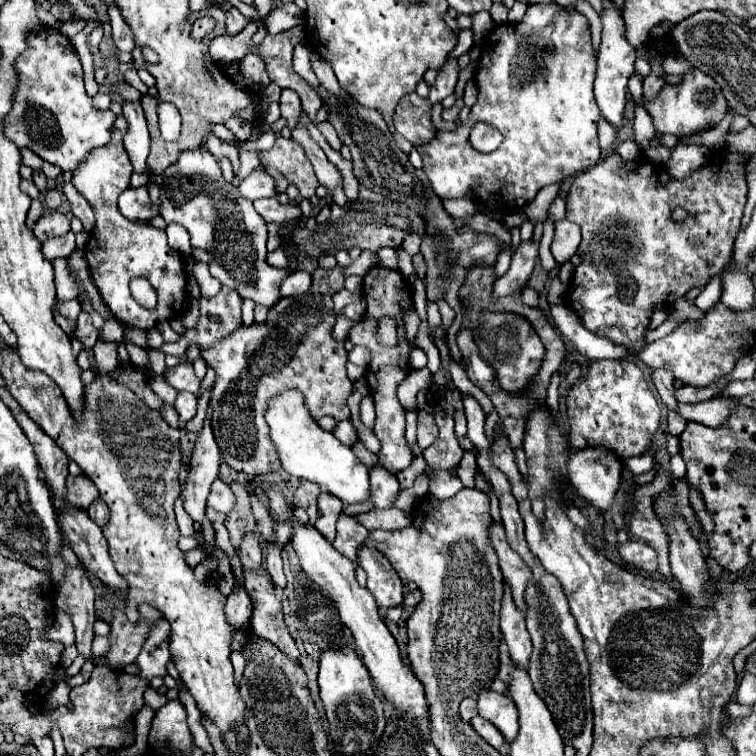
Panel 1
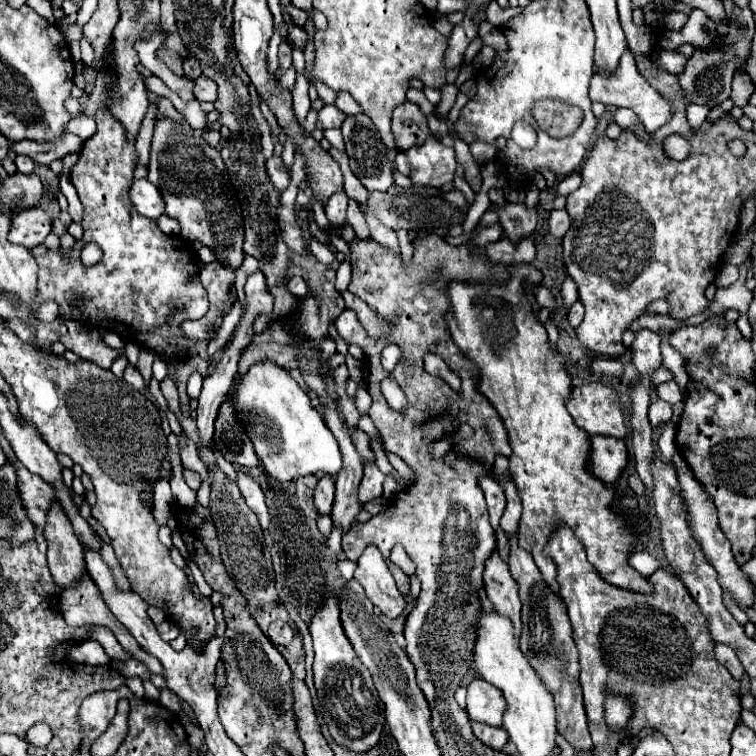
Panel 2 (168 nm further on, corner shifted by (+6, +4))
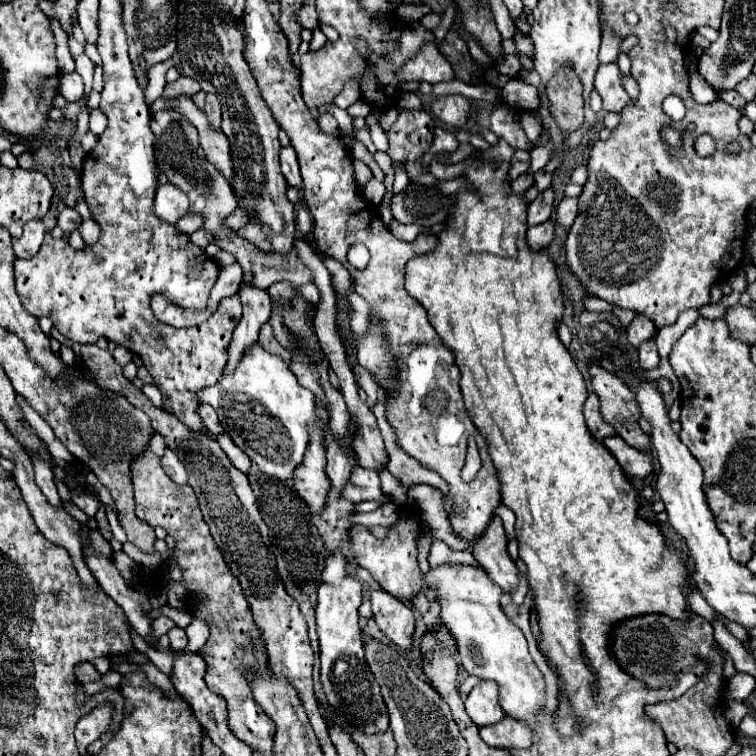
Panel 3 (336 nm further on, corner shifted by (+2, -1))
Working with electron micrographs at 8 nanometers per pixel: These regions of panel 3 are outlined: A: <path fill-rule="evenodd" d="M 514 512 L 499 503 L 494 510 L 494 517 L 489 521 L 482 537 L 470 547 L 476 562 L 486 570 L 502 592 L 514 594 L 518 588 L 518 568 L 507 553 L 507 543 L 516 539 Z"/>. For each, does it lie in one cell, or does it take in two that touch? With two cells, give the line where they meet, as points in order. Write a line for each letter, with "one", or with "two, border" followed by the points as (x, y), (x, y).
A: two, border (494, 515), (496, 514), (501, 519), (508, 542)

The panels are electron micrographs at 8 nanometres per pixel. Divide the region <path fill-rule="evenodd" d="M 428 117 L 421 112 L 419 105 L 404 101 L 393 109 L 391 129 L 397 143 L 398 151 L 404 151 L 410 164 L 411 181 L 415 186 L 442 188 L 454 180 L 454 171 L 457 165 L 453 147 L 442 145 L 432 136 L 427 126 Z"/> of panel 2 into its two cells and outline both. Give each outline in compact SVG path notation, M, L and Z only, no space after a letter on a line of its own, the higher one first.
M411 101L396 105L392 112L391 129L398 151L408 151L410 147L420 146L432 136L427 126L427 118L419 105Z
M429 136L422 145L404 152L411 167L410 179L415 186L442 188L454 180L455 150L442 145L436 137Z

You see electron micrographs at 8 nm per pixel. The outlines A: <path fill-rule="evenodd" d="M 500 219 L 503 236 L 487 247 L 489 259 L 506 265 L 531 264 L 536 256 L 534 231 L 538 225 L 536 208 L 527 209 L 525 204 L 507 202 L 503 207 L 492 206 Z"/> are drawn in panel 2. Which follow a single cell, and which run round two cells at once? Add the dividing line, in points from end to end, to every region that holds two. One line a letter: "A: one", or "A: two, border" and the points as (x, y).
A: two, border (503, 235), (514, 243), (532, 235)

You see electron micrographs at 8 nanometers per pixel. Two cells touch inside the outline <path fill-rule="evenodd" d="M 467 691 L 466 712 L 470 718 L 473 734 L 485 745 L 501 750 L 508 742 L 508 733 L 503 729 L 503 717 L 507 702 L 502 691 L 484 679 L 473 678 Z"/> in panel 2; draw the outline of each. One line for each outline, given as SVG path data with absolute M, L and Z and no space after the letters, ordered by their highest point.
M473 678L467 691L466 712L472 721L479 721L492 727L502 727L507 702L502 691L484 679Z
M470 720L473 734L480 739L485 745L493 749L501 750L508 742L508 733L502 727L492 727L479 721Z

